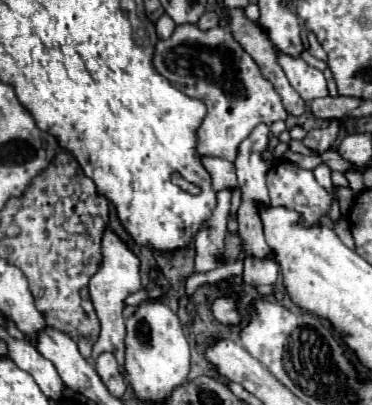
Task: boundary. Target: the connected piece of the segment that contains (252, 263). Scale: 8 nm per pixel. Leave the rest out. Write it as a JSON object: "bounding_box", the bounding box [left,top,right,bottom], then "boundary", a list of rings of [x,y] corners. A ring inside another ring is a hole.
{"bounding_box":[244,253,280,285],"boundary":[[[270,253],[264,259],[258,257],[246,257],[244,261],[244,281],[250,285],[264,285],[264,283],[276,283],[280,275],[280,265],[274,257],[274,253]]]}

